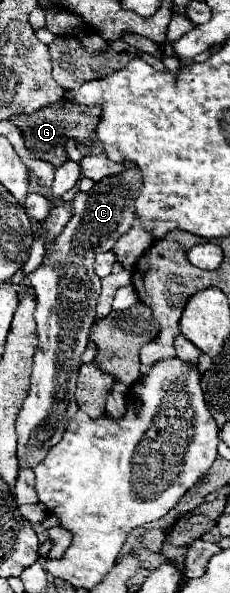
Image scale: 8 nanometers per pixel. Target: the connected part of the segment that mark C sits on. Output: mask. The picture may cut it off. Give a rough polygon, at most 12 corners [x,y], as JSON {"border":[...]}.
{"border":[[127,164],[73,198],[27,276],[39,348],[17,414],[19,468],[45,460],[79,406],[101,280],[133,226]]}

